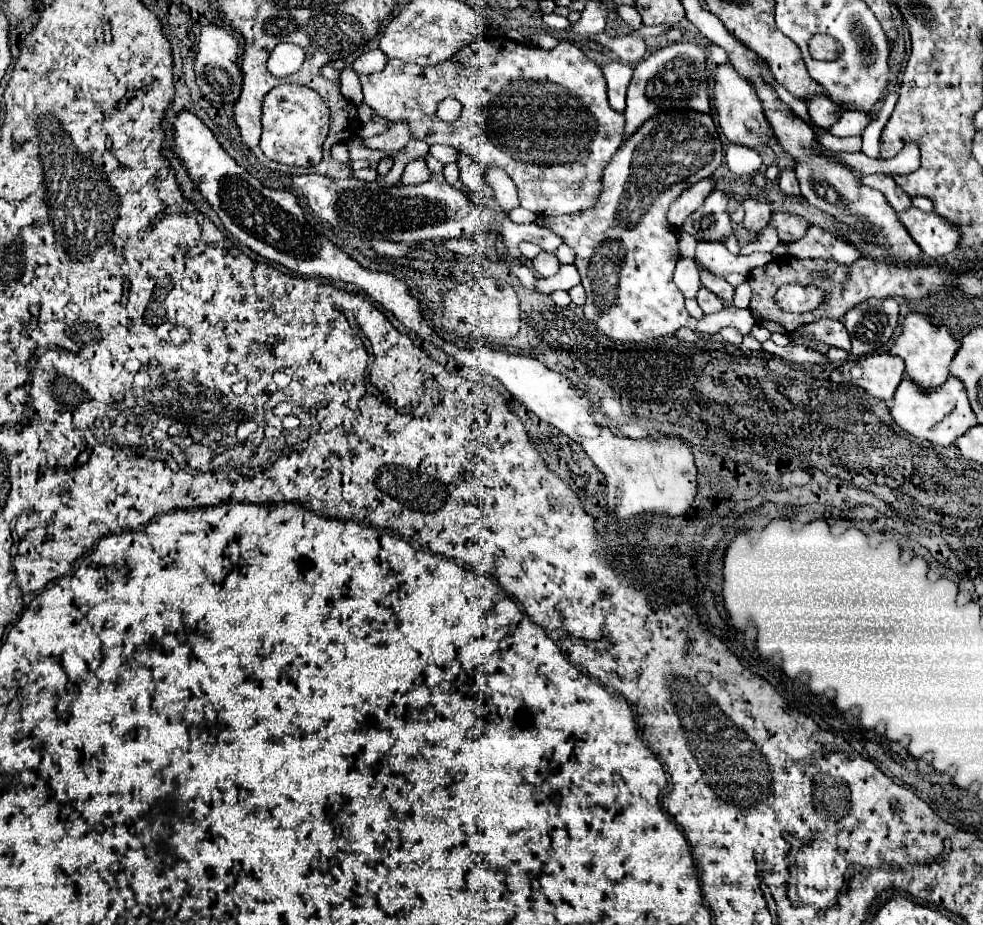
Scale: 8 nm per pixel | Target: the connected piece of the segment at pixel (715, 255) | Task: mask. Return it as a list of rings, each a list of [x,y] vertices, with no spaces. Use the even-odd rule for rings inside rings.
[[[699,242],[695,248],[695,262],[699,262],[703,270],[721,278],[731,273],[747,276],[751,270],[771,262],[771,258],[773,256],[767,252],[753,252],[749,256],[733,256],[725,246],[719,246],[719,242]]]

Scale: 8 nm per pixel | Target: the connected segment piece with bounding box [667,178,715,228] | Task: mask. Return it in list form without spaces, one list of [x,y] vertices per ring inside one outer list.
[[[707,178],[707,180],[701,180],[693,186],[689,186],[671,206],[669,206],[669,212],[667,212],[667,220],[671,226],[679,228],[685,218],[689,214],[693,214],[701,204],[703,204],[703,198],[707,198],[707,194],[713,190],[715,186],[715,180],[713,178]]]

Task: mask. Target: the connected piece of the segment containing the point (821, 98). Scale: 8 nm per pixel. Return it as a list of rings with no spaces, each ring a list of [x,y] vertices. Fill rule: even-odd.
[[[814,95],[807,102],[807,108],[809,108],[809,116],[811,116],[811,122],[821,126],[821,128],[831,128],[843,110],[839,110],[839,106],[831,104],[831,100],[824,95]]]

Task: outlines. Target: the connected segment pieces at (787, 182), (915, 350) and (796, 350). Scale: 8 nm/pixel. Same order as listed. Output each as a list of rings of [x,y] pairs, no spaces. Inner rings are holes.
[[[783,168],[783,170],[781,170],[779,186],[781,186],[781,192],[783,192],[783,194],[801,198],[801,190],[799,190],[799,184],[797,184],[797,178],[795,178],[793,168]]]
[[[909,314],[903,322],[903,332],[897,338],[895,346],[889,350],[889,354],[903,358],[907,366],[907,374],[915,386],[919,386],[921,390],[933,390],[947,382],[949,364],[957,348],[959,348],[959,342],[955,342],[945,328],[933,326],[923,314]]]
[[[767,340],[761,346],[763,346],[765,352],[771,352],[771,354],[775,354],[775,356],[787,360],[787,362],[793,362],[793,364],[819,364],[819,366],[827,366],[831,362],[825,354],[821,354],[815,348],[809,348],[805,344],[791,342],[787,346],[777,346],[775,342]]]

